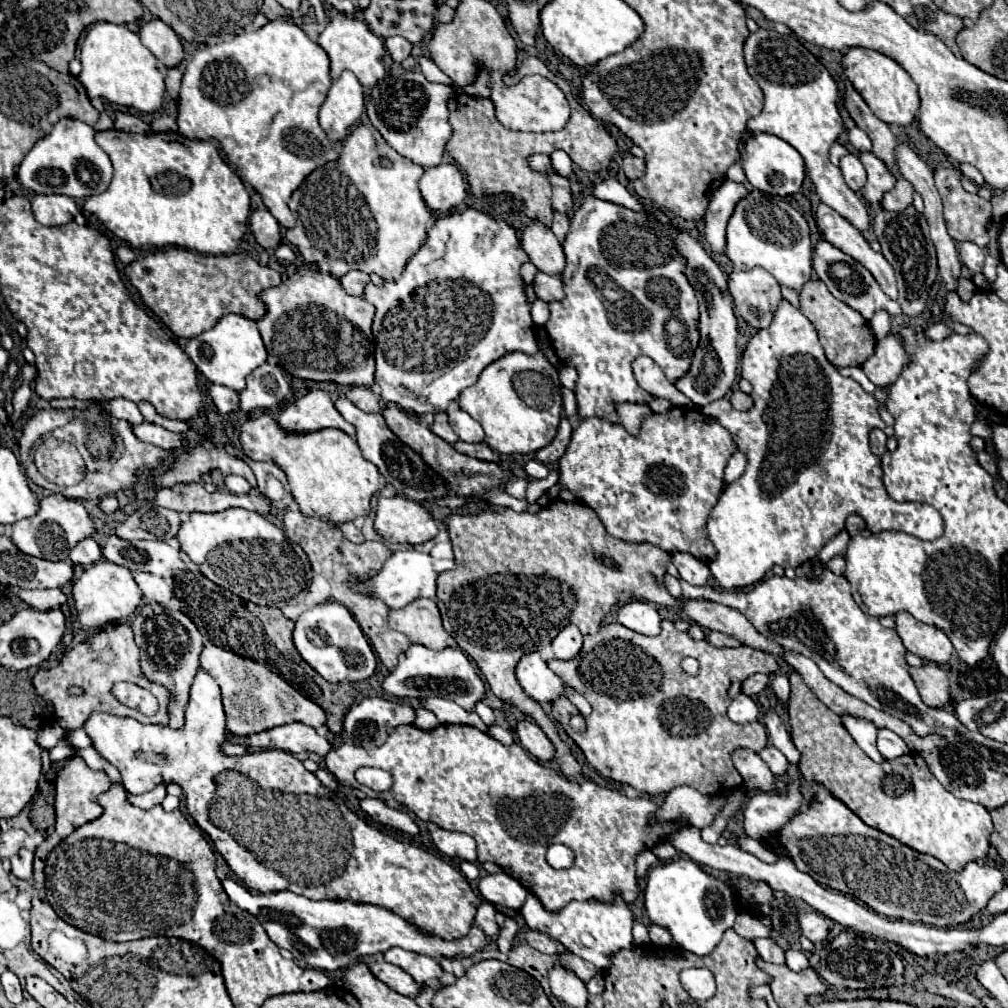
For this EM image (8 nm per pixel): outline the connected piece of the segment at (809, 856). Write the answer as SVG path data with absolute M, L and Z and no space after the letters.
M823 785L815 787L815 797L809 801L807 811L797 811L787 825L763 843L779 847L799 871L811 875L817 883L847 893L889 919L909 917L909 921L933 927L961 925L1005 887L1003 875L995 867L969 863L959 873L949 871L939 859L917 853L895 837L865 825Z

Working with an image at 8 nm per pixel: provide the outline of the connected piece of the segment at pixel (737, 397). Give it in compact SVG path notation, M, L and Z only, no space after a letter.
M733 391L733 395L731 395L731 405L735 407L735 409L739 409L739 411L747 411L749 407L753 407L753 399L751 399L751 395L745 395L745 393L741 393L741 391Z

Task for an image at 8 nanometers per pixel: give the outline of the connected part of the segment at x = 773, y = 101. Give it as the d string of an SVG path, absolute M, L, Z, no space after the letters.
M759 29L757 33L751 33L745 41L745 63L749 69L749 75L757 81L757 85L763 89L765 93L765 107L761 111L759 117L749 119L747 127L753 133L771 133L781 137L783 141L787 141L789 145L793 145L803 161L805 161L805 169L815 185L815 191L819 195L819 199L829 205L831 209L835 209L837 213L845 215L859 231L865 231L869 227L869 213L865 209L865 205L861 203L861 199L849 191L847 183L843 181L843 175L839 171L839 167L835 167L833 163L829 163L829 147L837 141L837 137L845 131L843 119L839 115L837 109L837 101L839 101L839 89L837 83L833 81L833 77L829 75L829 71L791 35L779 35L775 31L769 29Z

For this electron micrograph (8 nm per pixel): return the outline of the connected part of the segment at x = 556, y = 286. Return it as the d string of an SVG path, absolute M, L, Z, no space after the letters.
M537 273L533 279L533 289L537 299L551 303L551 301L561 301L563 297L563 285L561 285L561 277L559 275L545 275L545 273Z

